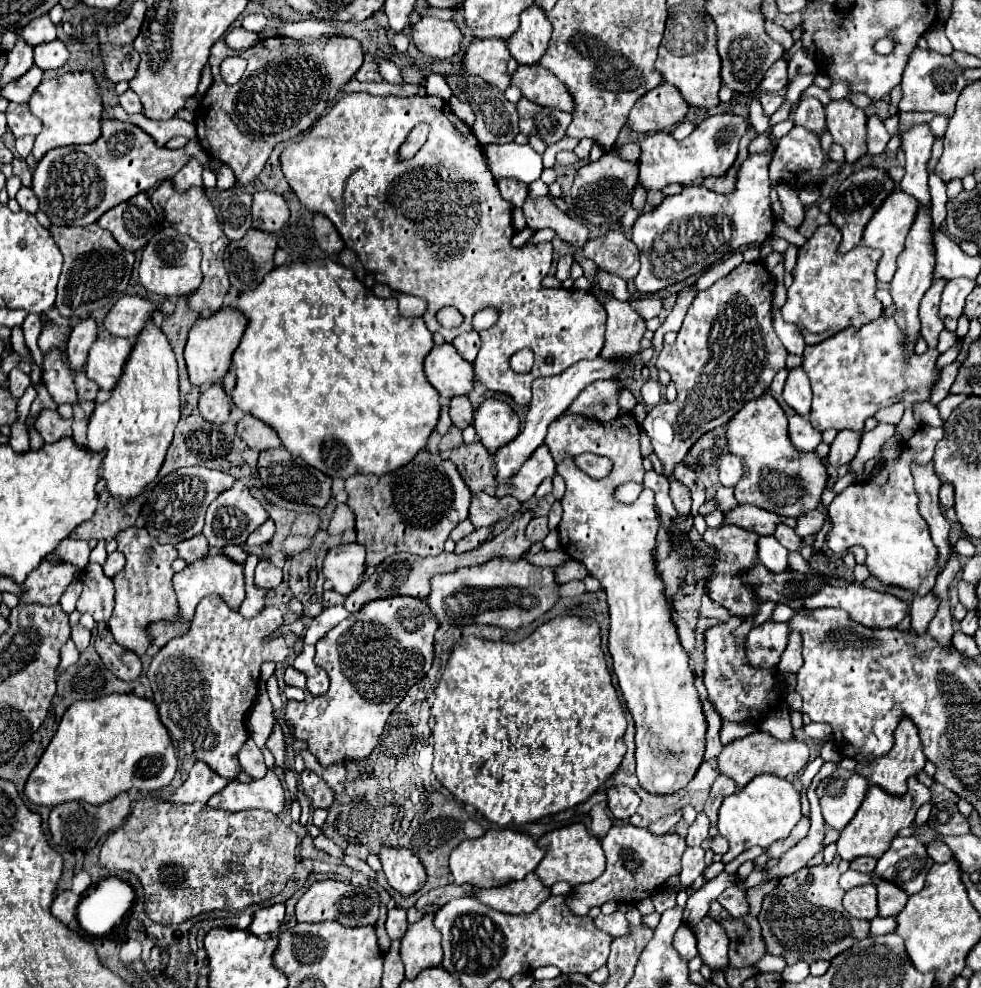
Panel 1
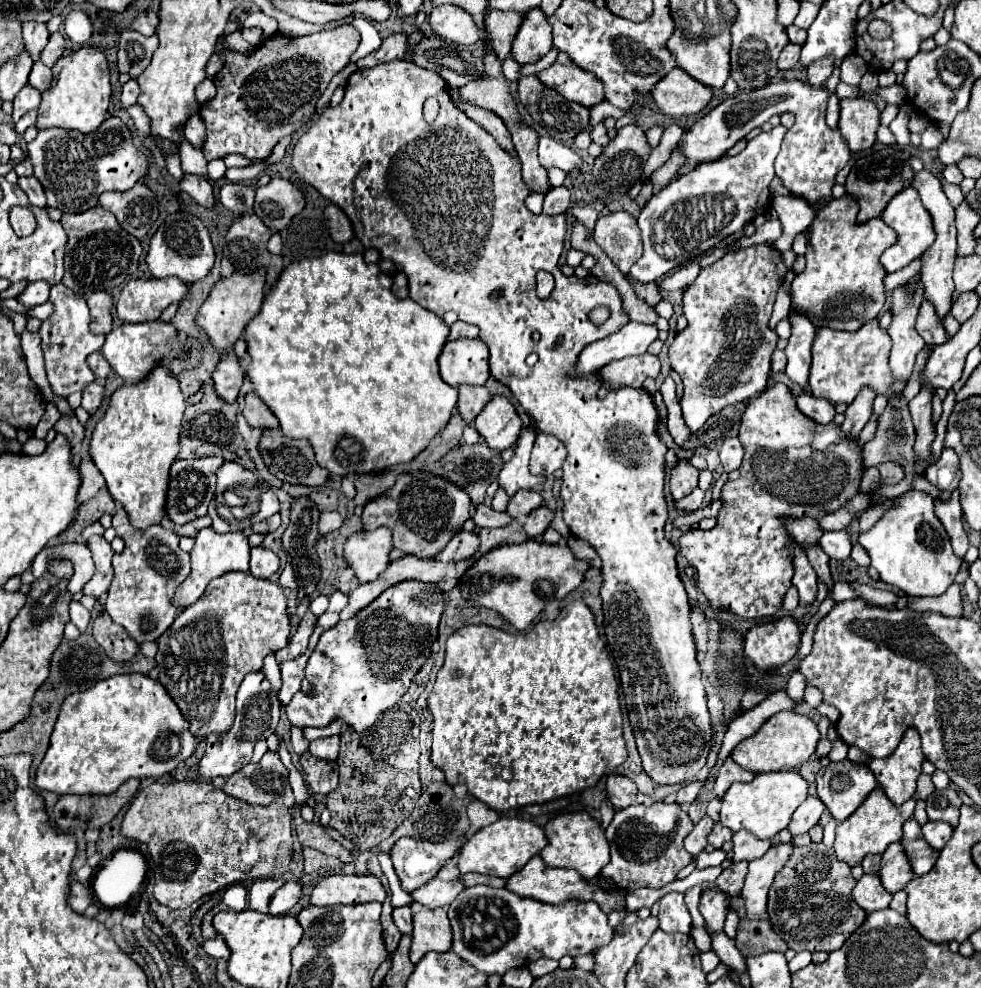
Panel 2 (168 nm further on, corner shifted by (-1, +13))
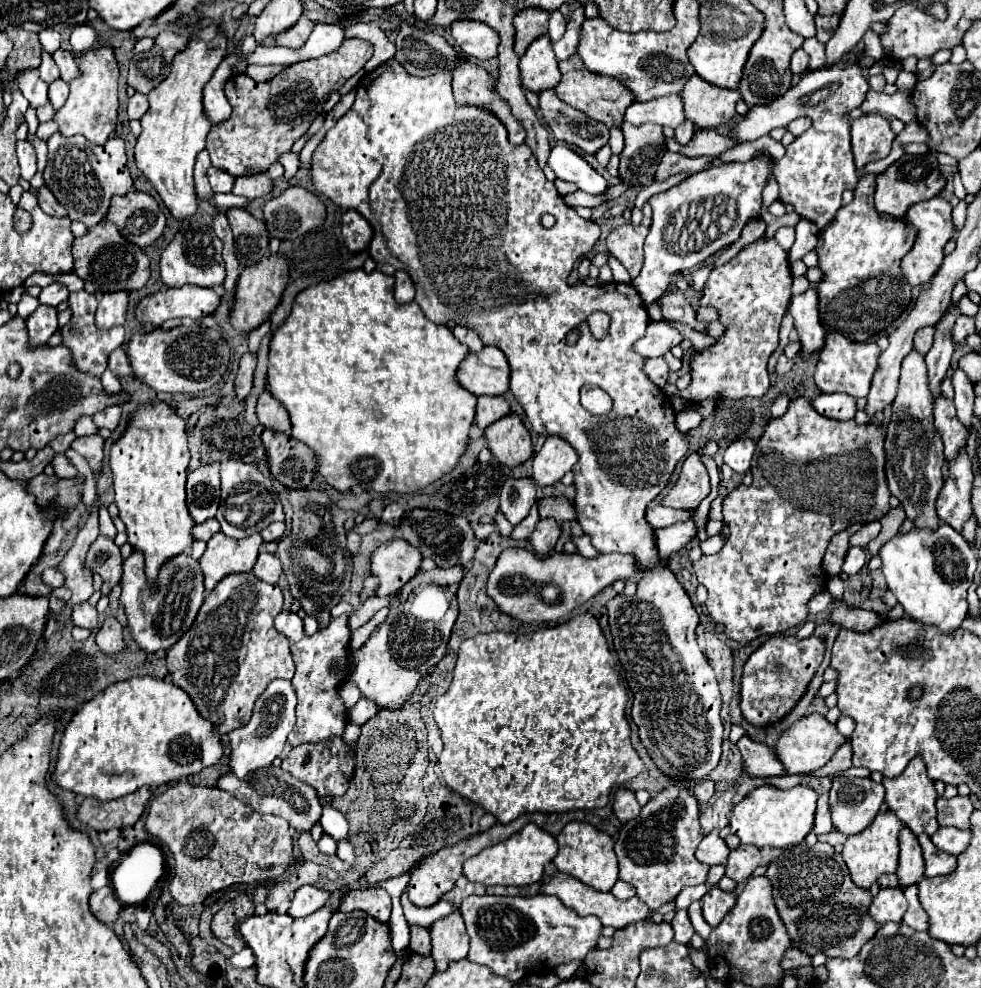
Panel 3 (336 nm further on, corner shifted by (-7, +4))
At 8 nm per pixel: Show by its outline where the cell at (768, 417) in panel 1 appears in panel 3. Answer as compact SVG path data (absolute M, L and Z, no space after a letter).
M796 398L790 402L788 412L782 418L776 418L772 422L768 422L762 438L758 440L758 448L756 454L752 458L752 476L754 482L752 486L741 484L728 494L728 498L724 498L724 522L730 526L730 538L724 544L724 548L718 554L712 556L702 556L698 562L694 562L694 572L700 584L704 584L708 588L708 600L706 600L706 608L710 618L716 624L724 626L724 634L730 640L736 642L752 642L754 638L760 636L774 636L774 632L784 632L790 628L796 628L800 624L806 622L808 618L808 600L812 596L816 596L818 592L822 592L828 584L828 574L822 570L822 558L826 552L826 546L830 542L830 538L842 530L846 530L852 524L864 524L864 522L874 522L880 520L884 514L888 514L890 510L890 490L888 490L888 482L886 482L886 452L884 452L884 438L886 438L886 428L882 424L870 422L870 424L856 424L856 420L848 420L848 422L836 422L832 418L824 418L822 414L816 414L814 406L810 404L810 400L806 398Z

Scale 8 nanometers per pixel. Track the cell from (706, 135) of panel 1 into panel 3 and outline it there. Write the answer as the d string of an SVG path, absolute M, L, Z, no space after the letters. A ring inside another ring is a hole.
M848 56L836 66L822 66L814 72L806 72L802 80L792 86L782 98L774 100L768 106L754 106L736 124L732 138L742 144L746 140L756 140L778 126L788 126L794 118L810 116L812 126L788 146L786 156L776 160L776 180L780 184L780 202L796 206L794 212L802 218L814 222L820 230L826 228L842 206L842 192L854 190L858 182L856 166L850 150L850 110L858 108L868 90L868 78L862 72L860 58L848 64ZM832 148L832 152L830 152Z

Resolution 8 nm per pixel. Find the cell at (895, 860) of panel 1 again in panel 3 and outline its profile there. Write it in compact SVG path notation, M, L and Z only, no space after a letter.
M926 834L918 836L918 840L920 840L920 846L922 846L922 850L924 850L924 862L926 862L926 872L924 872L924 876L926 876L926 878L954 872L954 868L956 868L956 856L950 856L950 854L944 854L942 850L938 850L938 848L932 844L930 836L926 836Z

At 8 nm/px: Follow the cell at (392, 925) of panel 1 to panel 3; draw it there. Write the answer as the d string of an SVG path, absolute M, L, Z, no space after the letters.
M410 926L410 934L412 934L412 944L410 950L422 956L430 956L430 932L428 928L422 926Z

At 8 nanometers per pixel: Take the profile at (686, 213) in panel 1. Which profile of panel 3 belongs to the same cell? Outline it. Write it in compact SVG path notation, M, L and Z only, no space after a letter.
M750 160L750 162L730 162L730 164L718 164L718 166L710 166L702 172L692 174L688 180L680 182L678 186L654 194L648 198L648 204L654 212L652 216L652 226L650 226L650 234L646 236L644 242L644 252L646 252L646 262L644 268L640 272L640 276L636 276L632 280L632 286L636 288L636 292L640 294L640 298L644 298L644 304L652 304L656 302L668 288L670 278L678 272L690 270L698 264L702 264L708 256L716 254L722 248L728 248L738 236L740 230L746 226L746 222L750 218L758 218L760 208L762 208L762 188L766 186L766 178L768 178L770 166L764 160Z

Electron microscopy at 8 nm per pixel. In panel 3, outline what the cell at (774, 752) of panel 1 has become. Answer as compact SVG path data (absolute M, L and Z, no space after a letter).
M808 714L778 738L776 754L778 754L780 762L786 766L788 774L802 774L802 772L812 772L812 770L824 766L844 742L846 742L846 738L836 730L836 724L830 724L820 714Z

